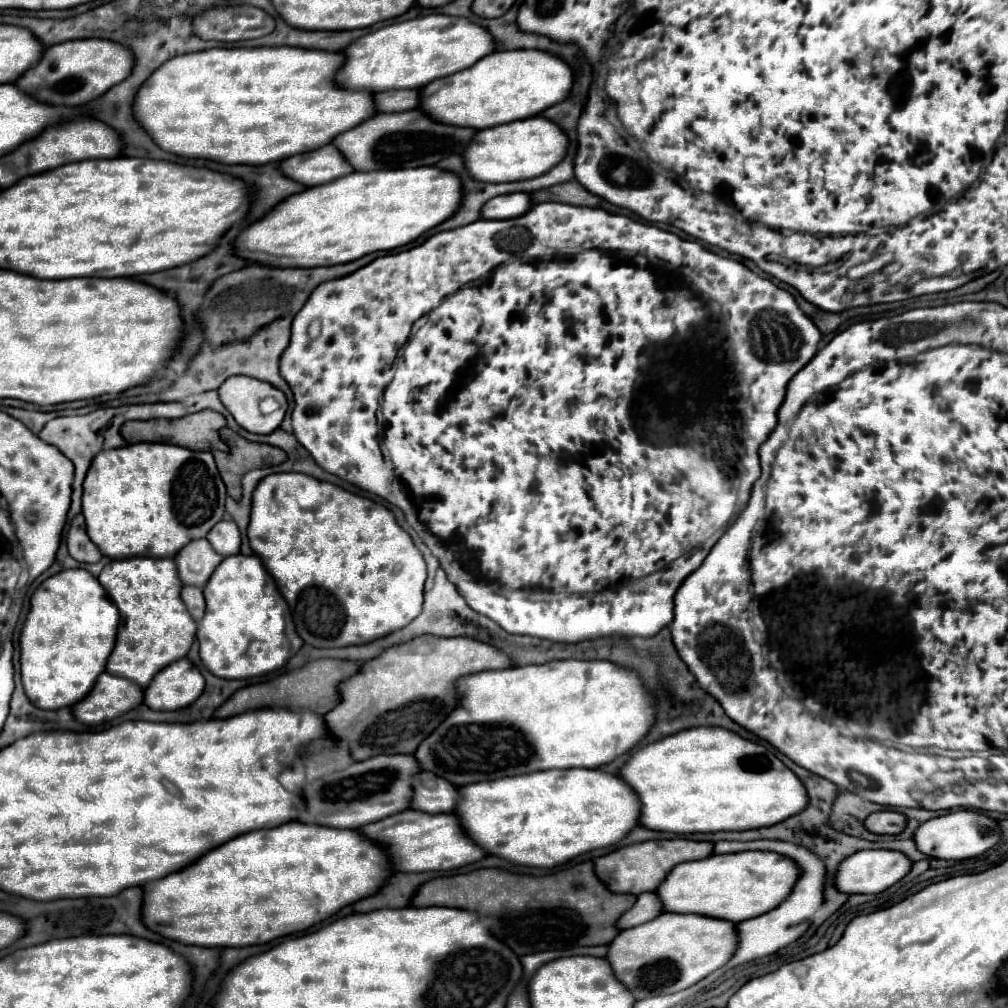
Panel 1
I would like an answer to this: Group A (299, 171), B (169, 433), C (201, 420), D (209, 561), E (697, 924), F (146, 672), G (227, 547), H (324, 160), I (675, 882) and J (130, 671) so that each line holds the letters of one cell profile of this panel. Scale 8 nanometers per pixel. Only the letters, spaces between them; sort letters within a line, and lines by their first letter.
A H
B C
D
E
F J
G
I

